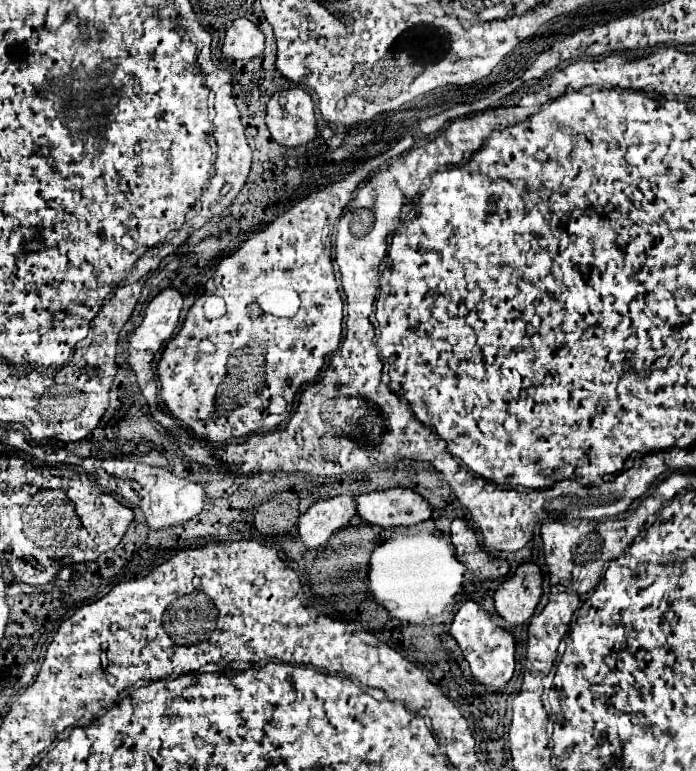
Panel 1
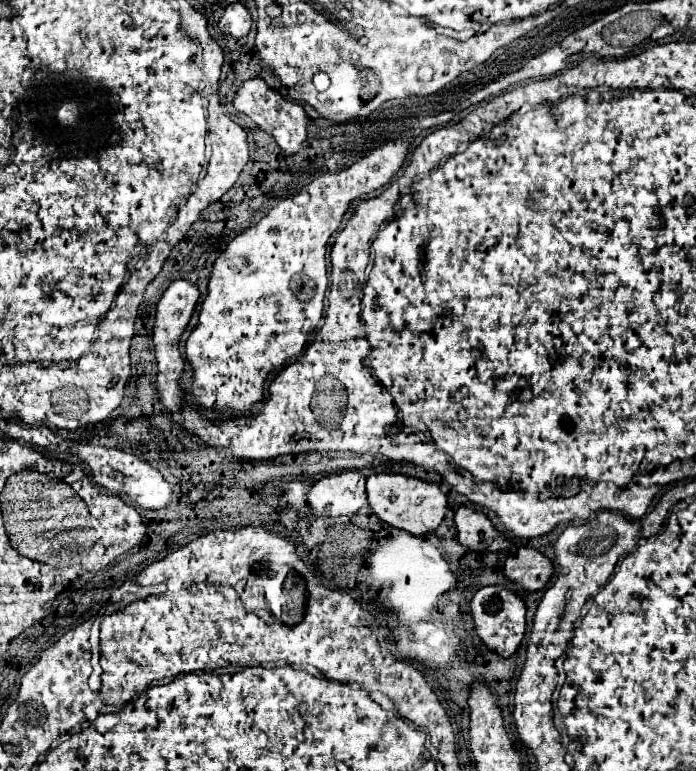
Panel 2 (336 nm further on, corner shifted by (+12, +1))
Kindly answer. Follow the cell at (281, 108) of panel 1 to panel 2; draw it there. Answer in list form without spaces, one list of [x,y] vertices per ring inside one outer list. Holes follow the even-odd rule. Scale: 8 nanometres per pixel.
[[[253,78],[247,80],[235,94],[233,106],[247,114],[261,130],[265,130],[267,134],[271,134],[275,138],[275,142],[279,144],[279,148],[283,150],[283,154],[295,154],[299,152],[299,148],[305,144],[307,140],[307,114],[303,110],[301,104],[285,100],[277,90],[269,88],[263,80]]]

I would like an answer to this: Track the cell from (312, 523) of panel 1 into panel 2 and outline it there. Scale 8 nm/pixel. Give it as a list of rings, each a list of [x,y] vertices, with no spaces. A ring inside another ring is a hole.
[[[359,472],[329,474],[313,484],[307,500],[313,516],[355,514],[367,504],[365,476]]]

